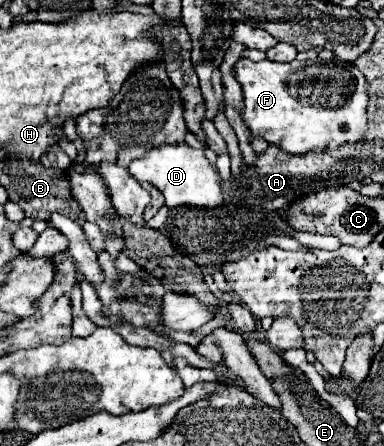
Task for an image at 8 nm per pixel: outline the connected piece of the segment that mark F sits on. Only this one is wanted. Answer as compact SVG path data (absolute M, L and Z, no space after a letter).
M268 58L254 62L254 60L238 60L234 64L234 78L242 86L242 120L246 122L250 134L256 138L264 138L268 144L274 144L288 154L306 154L312 150L332 150L338 146L356 144L366 128L366 106L368 96L364 90L364 74L354 64L344 64L342 60L294 60L288 64L278 64Z

